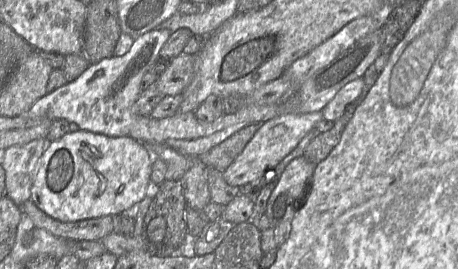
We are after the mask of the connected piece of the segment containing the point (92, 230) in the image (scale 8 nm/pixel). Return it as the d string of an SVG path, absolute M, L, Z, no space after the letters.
M31 199L20 206L39 228L59 238L74 241L101 241L113 232L113 217L104 216L78 222L61 222L41 211Z

